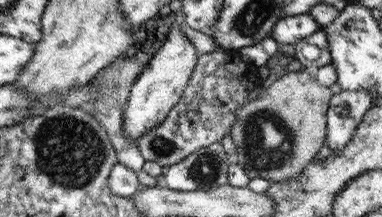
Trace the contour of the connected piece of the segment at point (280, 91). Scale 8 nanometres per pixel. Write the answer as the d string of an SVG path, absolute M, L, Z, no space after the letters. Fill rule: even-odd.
M313 70L292 71L264 85L264 92L238 108L237 119L231 127L231 137L236 147L237 163L249 179L267 179L270 183L297 177L311 163L325 145L327 114L333 93L329 87L316 81Z

